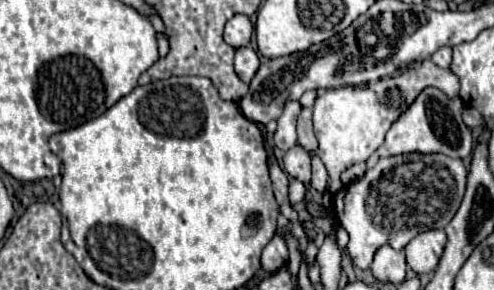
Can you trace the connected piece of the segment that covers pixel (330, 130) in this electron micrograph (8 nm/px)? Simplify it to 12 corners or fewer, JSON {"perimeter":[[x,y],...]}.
{"perimeter":[[429,58],[393,78],[325,90],[313,106],[331,192],[427,88],[459,96]]}

